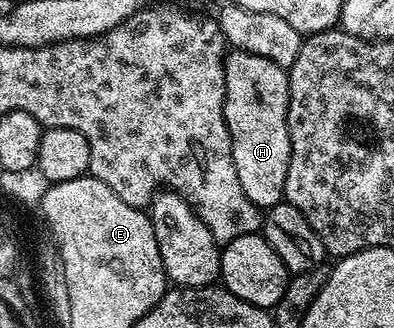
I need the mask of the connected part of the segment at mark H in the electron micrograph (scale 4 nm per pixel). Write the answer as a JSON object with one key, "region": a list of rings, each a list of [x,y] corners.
{"region":[[[229,50],[224,57],[224,124],[232,142],[232,164],[238,173],[242,193],[256,207],[267,209],[284,199],[284,182],[290,161],[288,132],[288,73],[266,57]]]}

